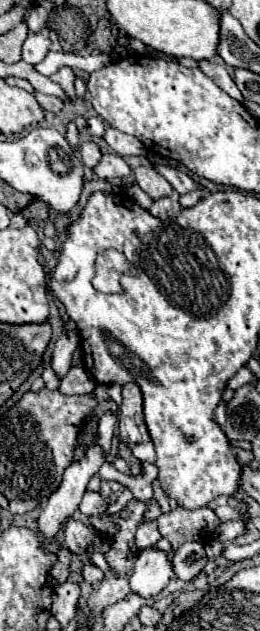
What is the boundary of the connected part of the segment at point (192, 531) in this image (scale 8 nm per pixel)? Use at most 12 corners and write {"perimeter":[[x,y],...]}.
{"perimeter":[[211,508],[155,518],[171,542],[167,558],[185,542],[209,542],[221,524]]}

